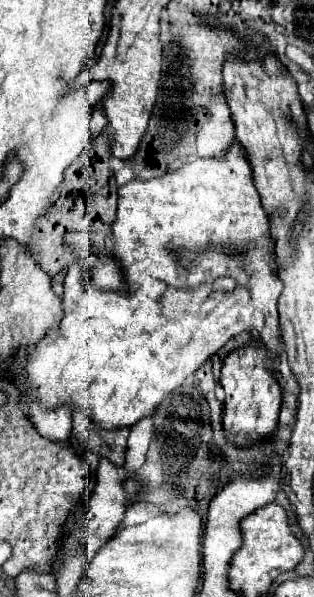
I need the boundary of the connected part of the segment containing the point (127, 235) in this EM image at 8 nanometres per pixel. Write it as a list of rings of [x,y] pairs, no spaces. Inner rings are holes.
[[[237,142],[231,144],[225,158],[199,158],[165,176],[133,180],[119,186],[117,194],[115,246],[111,254],[125,268],[127,294],[83,288],[81,270],[77,264],[71,264],[61,296],[63,320],[57,330],[49,330],[37,344],[25,366],[35,400],[43,410],[55,410],[59,406],[79,408],[103,430],[131,428],[155,412],[173,390],[191,378],[235,334],[249,332],[259,336],[277,358],[283,352],[277,312],[281,280],[277,280],[269,264],[273,250],[269,220],[253,184],[247,156]],[[175,250],[181,250],[179,258]]]

